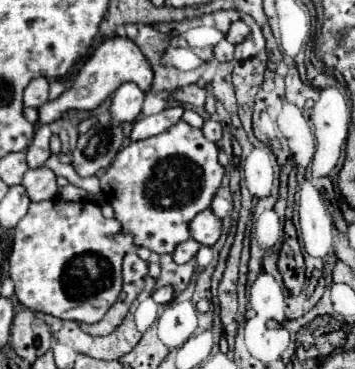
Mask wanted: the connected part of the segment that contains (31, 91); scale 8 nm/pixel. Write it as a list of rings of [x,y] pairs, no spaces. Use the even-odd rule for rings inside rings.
[[[47,78],[31,80],[29,86],[23,92],[23,104],[33,106],[33,108],[41,108],[41,104],[45,104],[47,100],[49,100],[49,82],[47,82]]]

